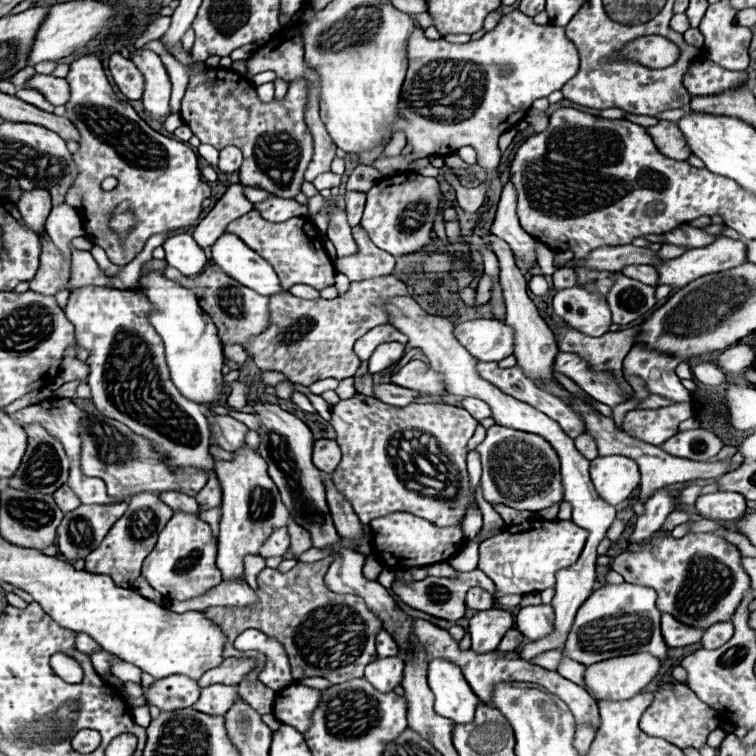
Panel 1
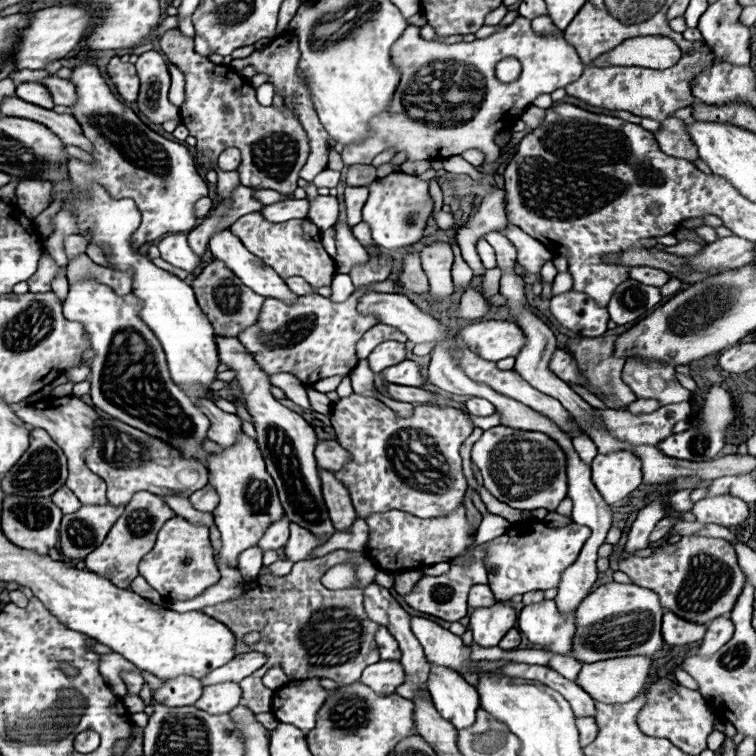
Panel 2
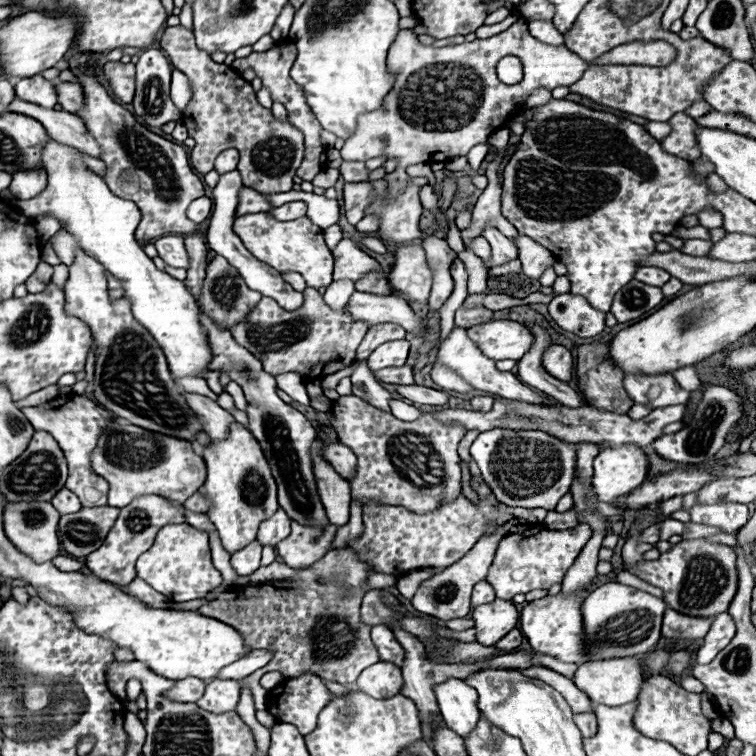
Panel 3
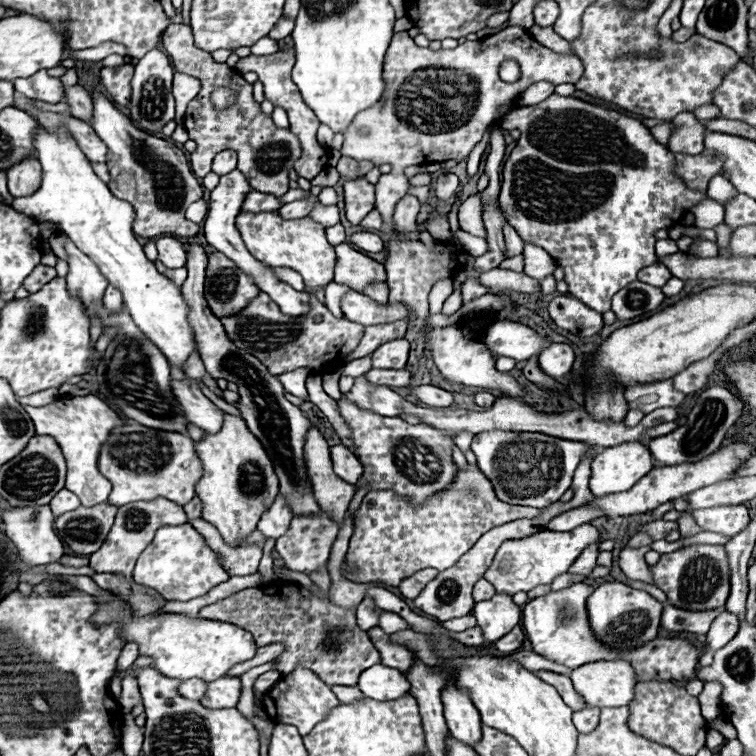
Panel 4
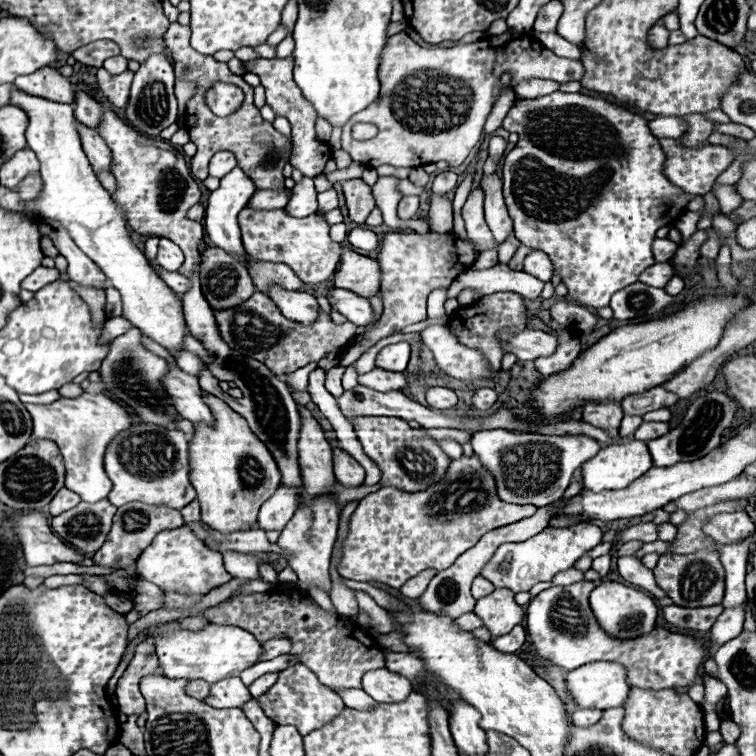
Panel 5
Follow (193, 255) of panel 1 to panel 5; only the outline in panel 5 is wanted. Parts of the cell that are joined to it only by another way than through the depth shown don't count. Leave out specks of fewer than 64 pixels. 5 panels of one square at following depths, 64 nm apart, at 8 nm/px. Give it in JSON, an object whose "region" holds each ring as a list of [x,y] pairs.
{"region":[[[160,238],[156,264],[166,268],[166,270],[178,270],[184,264],[184,254],[182,254],[182,250],[172,240]]]}

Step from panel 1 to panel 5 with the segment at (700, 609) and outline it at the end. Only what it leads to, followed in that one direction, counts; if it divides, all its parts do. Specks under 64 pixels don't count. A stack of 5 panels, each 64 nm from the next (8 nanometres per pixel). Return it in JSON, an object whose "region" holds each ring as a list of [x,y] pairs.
{"region":[[[698,550],[692,554],[662,554],[654,568],[656,584],[674,600],[676,606],[700,608],[722,604],[724,598],[724,566],[720,562],[718,550]]]}

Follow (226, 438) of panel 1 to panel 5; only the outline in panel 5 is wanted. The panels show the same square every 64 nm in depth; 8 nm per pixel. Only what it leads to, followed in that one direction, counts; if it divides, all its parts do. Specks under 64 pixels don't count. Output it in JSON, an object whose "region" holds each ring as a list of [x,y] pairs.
{"region":[[[170,366],[168,376],[164,376],[164,388],[182,418],[194,424],[206,424],[206,426],[216,424],[216,418],[212,416],[208,404],[202,398],[202,390],[198,386],[196,376],[184,374],[180,368]]]}

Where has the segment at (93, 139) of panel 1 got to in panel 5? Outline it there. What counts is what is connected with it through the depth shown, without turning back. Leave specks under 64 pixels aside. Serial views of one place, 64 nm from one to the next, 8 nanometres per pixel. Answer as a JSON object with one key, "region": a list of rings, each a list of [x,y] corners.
{"region":[[[100,102],[102,120],[98,126],[100,136],[112,150],[112,174],[116,178],[114,200],[126,208],[128,222],[134,232],[142,236],[158,236],[172,238],[186,256],[180,272],[190,276],[196,262],[200,260],[198,244],[204,236],[204,228],[200,222],[194,222],[186,216],[188,208],[198,204],[202,198],[200,186],[190,174],[190,168],[184,160],[184,154],[176,150],[170,142],[148,138],[128,126],[108,104]]]}

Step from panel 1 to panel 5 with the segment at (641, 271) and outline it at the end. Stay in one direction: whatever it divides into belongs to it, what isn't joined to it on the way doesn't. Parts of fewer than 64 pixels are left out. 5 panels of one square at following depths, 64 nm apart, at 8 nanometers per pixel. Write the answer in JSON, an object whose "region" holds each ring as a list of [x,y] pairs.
{"region":[[[656,262],[656,264],[652,264],[652,268],[646,268],[640,274],[640,282],[654,286],[654,288],[664,288],[672,276],[674,276],[674,270],[672,270],[670,262]]]}

